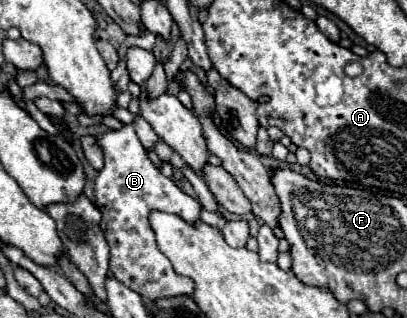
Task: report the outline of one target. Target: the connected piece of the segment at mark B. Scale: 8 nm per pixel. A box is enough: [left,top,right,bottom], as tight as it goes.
[95,124,201,300]

